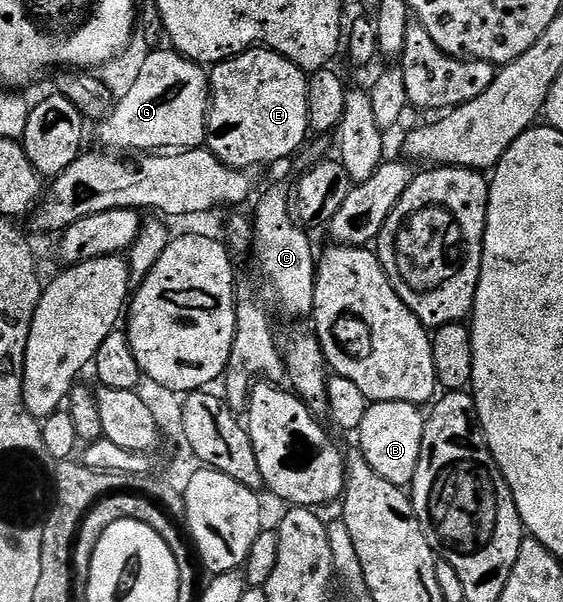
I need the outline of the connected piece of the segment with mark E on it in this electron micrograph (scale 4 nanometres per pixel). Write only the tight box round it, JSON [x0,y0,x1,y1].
[207,47,310,171]

